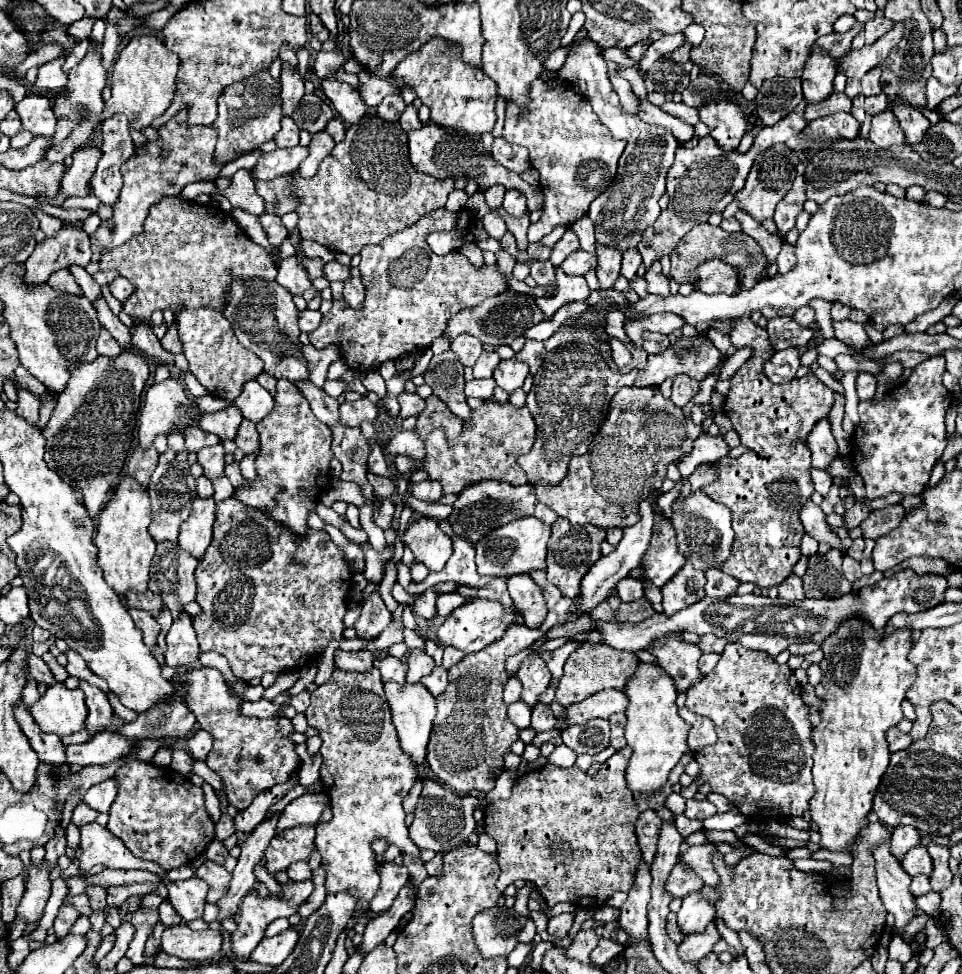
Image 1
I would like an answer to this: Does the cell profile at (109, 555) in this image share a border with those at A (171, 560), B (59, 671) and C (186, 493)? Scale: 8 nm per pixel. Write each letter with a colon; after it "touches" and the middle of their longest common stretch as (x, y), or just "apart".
A: touches (150, 565)
B: apart
C: touches (150, 516)

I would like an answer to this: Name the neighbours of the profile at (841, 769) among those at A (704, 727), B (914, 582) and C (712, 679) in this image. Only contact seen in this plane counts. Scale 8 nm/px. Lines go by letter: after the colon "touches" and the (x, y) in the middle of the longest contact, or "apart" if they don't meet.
A: apart
B: touches (850, 618)
C: touches (811, 767)

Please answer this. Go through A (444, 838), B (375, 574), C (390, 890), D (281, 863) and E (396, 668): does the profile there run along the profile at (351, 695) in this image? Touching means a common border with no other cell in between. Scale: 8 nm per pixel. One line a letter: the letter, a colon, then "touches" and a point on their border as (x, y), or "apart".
A: touches (412, 839)
B: apart
C: touches (377, 888)
D: touches (314, 837)
E: touches (379, 673)

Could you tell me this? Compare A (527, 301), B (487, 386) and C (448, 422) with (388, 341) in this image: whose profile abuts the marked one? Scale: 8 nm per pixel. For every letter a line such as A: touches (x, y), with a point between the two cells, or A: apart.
A: touches (470, 307)
B: apart
C: apart

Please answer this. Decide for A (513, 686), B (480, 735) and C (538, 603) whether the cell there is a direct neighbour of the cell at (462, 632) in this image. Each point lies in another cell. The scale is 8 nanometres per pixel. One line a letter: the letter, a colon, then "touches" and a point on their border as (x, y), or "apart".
A: apart
B: touches (485, 647)
C: touches (517, 608)

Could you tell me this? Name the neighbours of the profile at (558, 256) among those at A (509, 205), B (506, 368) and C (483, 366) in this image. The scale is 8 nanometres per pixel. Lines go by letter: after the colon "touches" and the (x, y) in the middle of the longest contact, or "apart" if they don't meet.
A: apart
B: apart
C: apart

